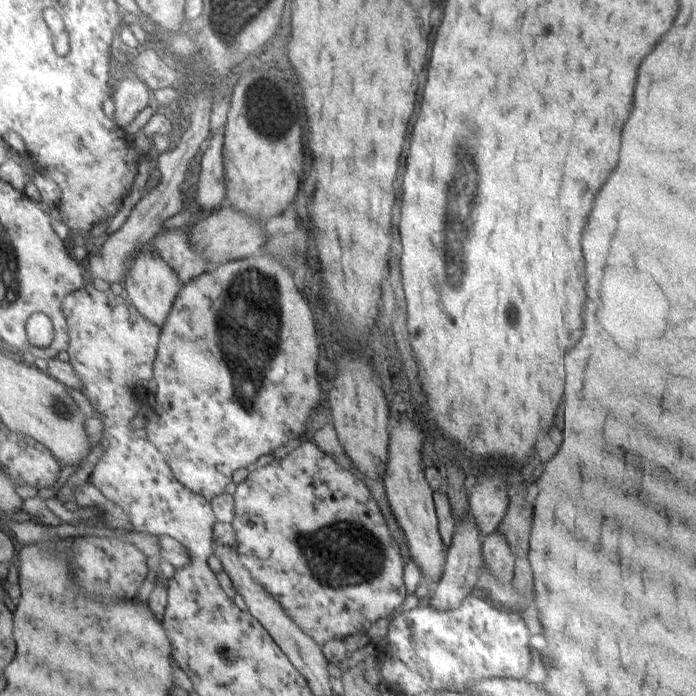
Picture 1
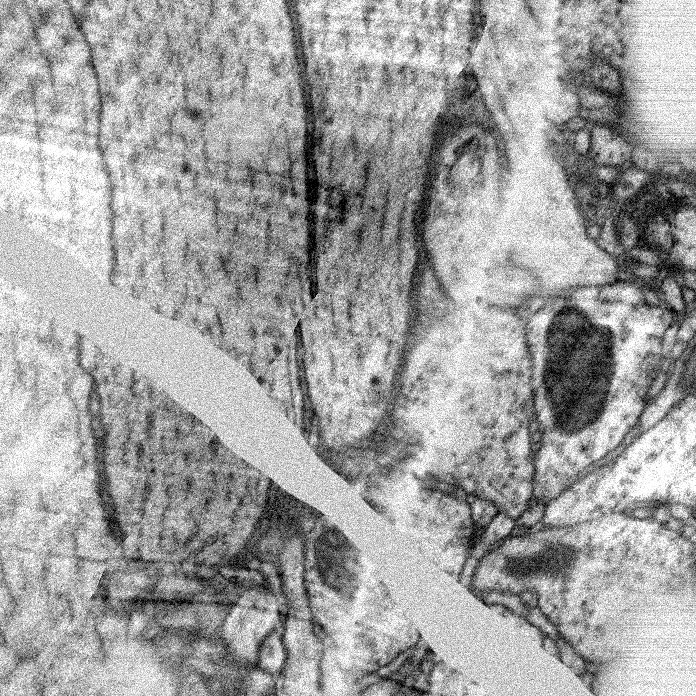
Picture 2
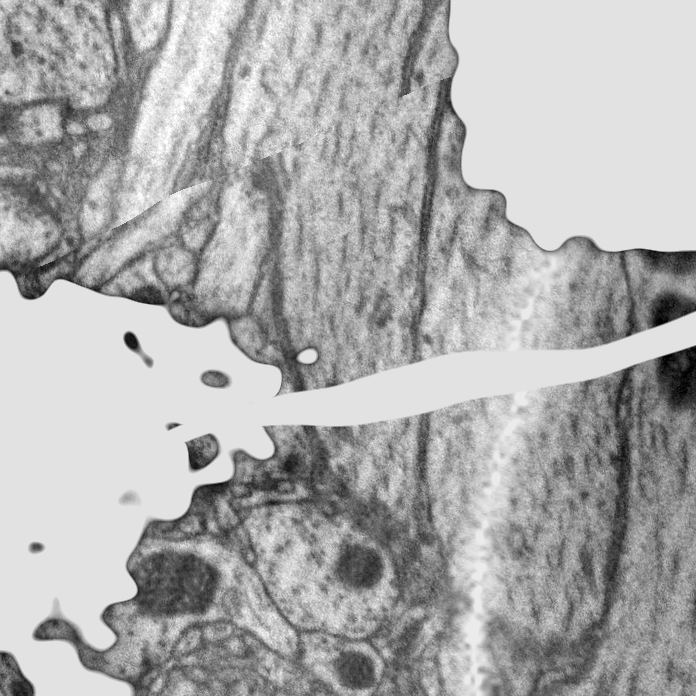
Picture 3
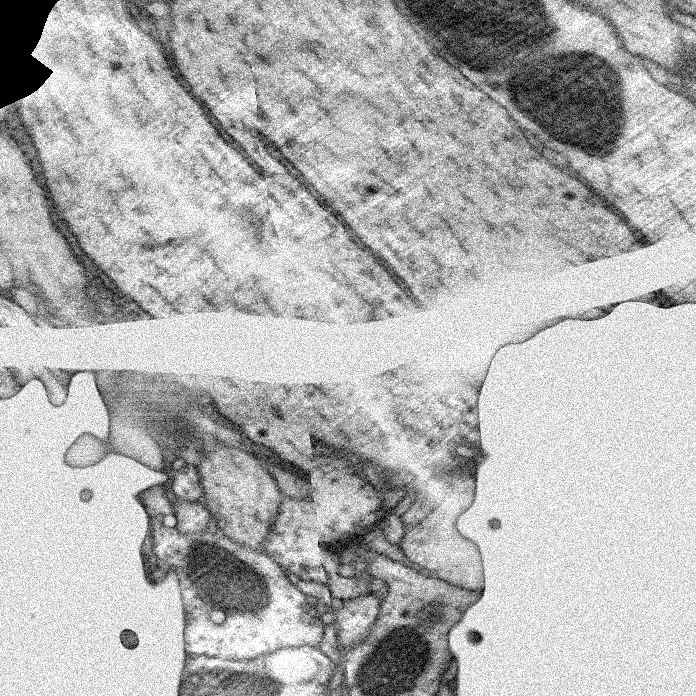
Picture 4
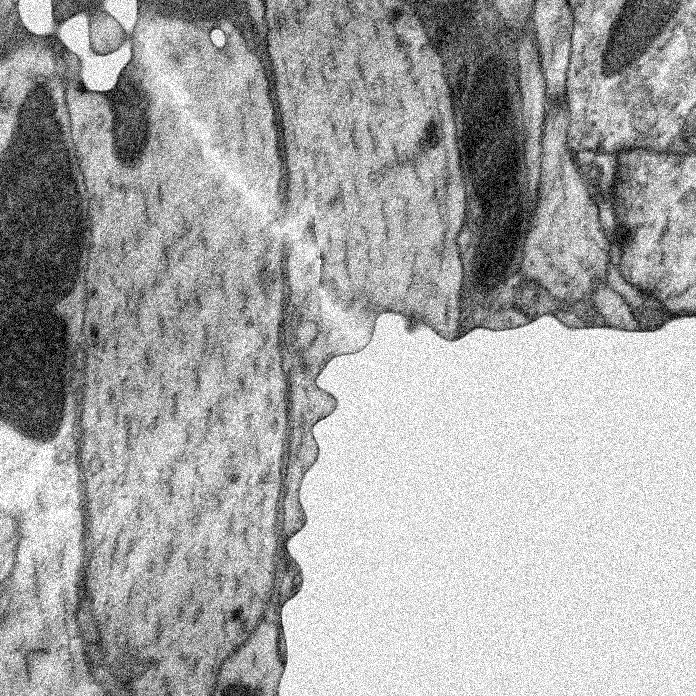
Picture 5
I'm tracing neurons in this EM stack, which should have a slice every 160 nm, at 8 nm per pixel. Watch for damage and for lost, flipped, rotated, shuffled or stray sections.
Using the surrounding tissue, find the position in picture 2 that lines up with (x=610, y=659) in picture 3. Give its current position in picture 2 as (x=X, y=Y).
(x=90, y=679)

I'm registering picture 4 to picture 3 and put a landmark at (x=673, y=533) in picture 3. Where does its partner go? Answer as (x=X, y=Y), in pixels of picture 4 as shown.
(x=670, y=203)

